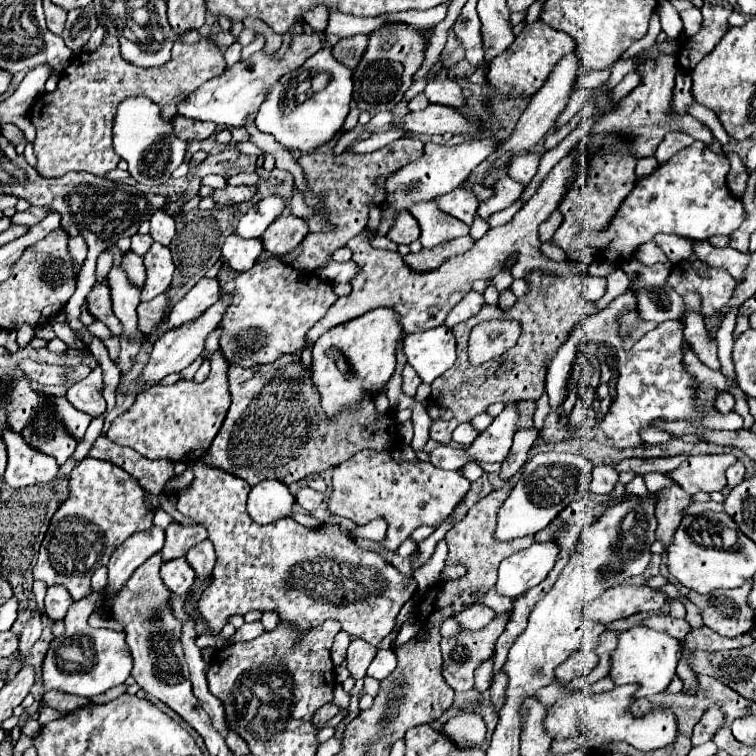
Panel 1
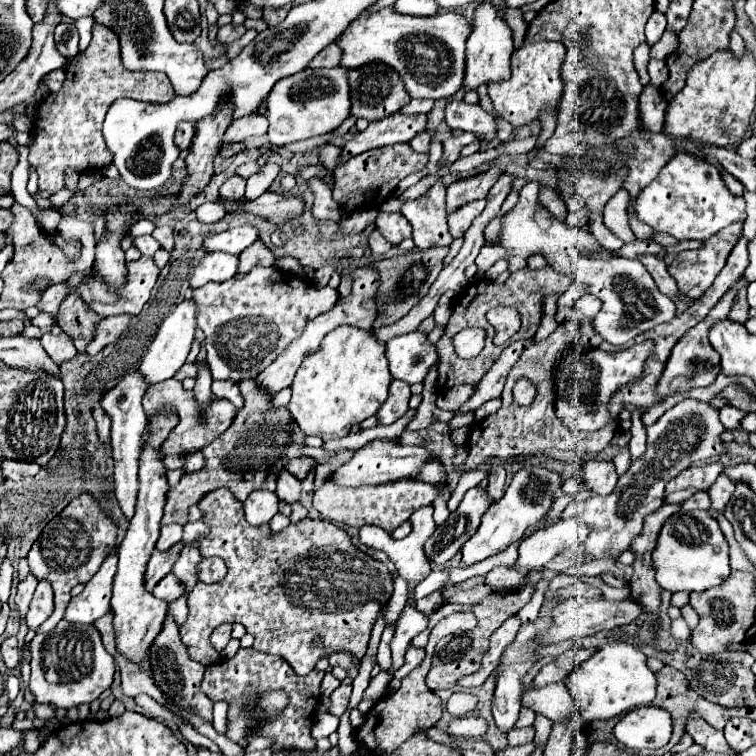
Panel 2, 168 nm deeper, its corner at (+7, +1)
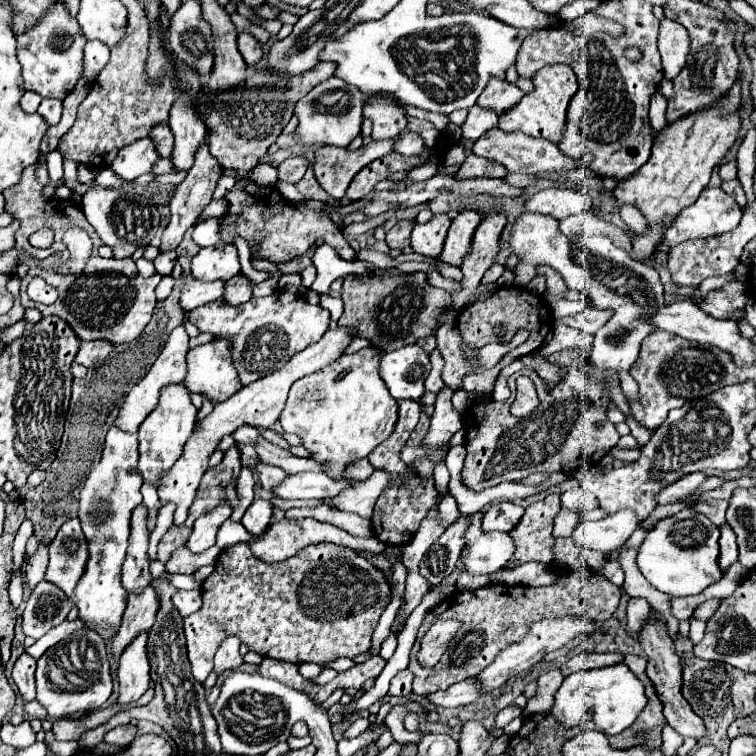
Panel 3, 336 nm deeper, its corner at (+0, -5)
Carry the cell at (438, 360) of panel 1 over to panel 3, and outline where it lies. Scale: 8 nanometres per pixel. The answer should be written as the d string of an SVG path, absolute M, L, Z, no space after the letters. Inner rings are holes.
M409 344L383 354L379 374L393 398L419 400L425 392L425 378L431 372L429 354L419 344Z

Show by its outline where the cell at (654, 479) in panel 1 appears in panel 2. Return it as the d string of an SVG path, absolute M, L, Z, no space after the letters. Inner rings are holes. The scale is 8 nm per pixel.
M689 488L686 490L676 491L673 493L664 493L664 502L672 504L681 504L685 500L689 499L698 490L695 488Z

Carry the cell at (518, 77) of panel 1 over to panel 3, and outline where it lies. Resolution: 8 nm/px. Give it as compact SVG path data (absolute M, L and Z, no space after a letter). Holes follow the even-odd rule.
M551 64L543 66L535 76L533 76L533 92L525 94L511 112L505 112L499 116L499 128L505 132L523 132L533 138L545 138L549 142L559 142L565 126L565 114L571 96L577 92L577 76L567 68L565 64Z

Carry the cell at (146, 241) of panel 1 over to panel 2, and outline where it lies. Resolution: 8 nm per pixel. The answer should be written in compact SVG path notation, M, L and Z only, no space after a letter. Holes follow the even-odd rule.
M140 236L140 238L134 240L134 244L136 244L136 248L138 248L144 256L150 256L150 258L162 248L160 242L158 242L156 238L152 238L152 236Z

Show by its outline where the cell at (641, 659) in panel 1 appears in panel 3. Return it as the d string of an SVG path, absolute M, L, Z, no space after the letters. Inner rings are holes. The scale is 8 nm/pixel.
M621 662L615 666L583 670L567 676L555 694L551 714L559 720L559 724L563 724L563 728L595 724L595 728L605 734L621 734L637 720L645 706L647 696L643 682L627 668L625 662Z

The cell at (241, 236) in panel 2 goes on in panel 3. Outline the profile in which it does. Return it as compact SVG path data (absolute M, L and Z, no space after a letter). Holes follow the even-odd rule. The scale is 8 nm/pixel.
M215 244L201 248L199 254L191 260L191 274L203 280L229 280L241 272L239 254L235 244Z

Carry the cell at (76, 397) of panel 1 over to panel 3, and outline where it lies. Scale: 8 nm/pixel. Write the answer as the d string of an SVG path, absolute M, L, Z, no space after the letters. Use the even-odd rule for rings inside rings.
M111 426L105 438L101 462L89 472L79 498L79 518L89 540L89 562L75 588L75 604L79 608L79 618L85 620L89 628L99 632L105 642L117 634L125 612L127 592L121 586L119 576L127 552L131 510L141 504L139 488L143 480L137 470L137 458L137 436L129 432L125 434L121 428Z

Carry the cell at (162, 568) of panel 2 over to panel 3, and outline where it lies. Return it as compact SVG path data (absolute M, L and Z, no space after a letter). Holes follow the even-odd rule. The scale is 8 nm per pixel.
M143 588L143 592L131 592L127 600L127 608L123 614L123 622L113 640L115 658L121 656L125 646L143 630L149 630L155 624L155 616L159 612L159 592L151 588Z

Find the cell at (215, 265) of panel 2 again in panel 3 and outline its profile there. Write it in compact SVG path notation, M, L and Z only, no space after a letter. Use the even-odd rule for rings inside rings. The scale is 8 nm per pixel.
M189 280L183 286L183 294L181 294L181 308L185 312L195 310L197 306L203 306L207 302L213 302L217 298L221 298L225 292L225 282L223 280L211 280L207 284L203 284L201 280Z

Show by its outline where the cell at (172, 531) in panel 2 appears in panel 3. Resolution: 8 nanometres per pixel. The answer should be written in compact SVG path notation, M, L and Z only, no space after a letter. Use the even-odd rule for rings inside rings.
M183 546L183 548L179 548L177 552L171 554L171 558L165 564L165 570L167 572L179 572L179 574L193 574L201 566L215 564L219 552L221 550L217 546L213 546L203 554L191 554L187 546Z

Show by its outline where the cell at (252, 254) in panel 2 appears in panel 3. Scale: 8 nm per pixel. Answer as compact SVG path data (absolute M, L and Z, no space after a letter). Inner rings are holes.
M241 272L239 276L233 276L233 278L227 282L225 294L223 294L223 298L225 298L229 304L235 304L235 306L247 302L251 296L253 296L253 280L247 278L243 272Z

